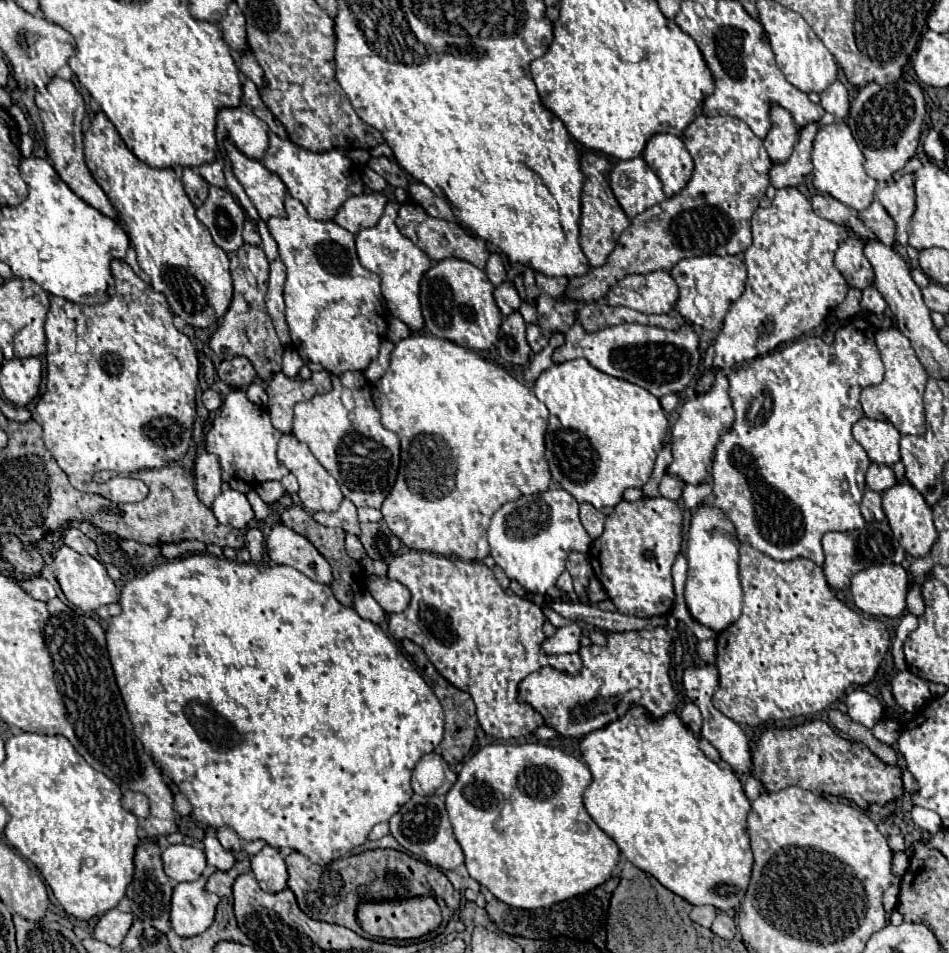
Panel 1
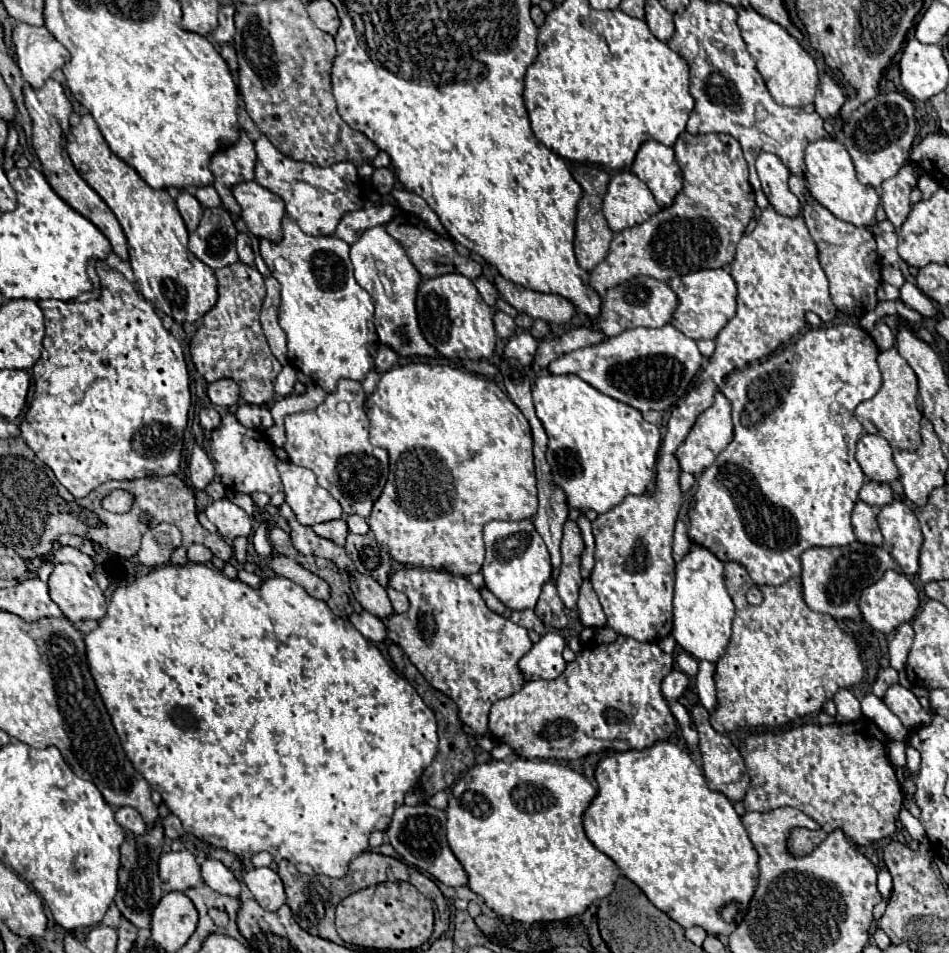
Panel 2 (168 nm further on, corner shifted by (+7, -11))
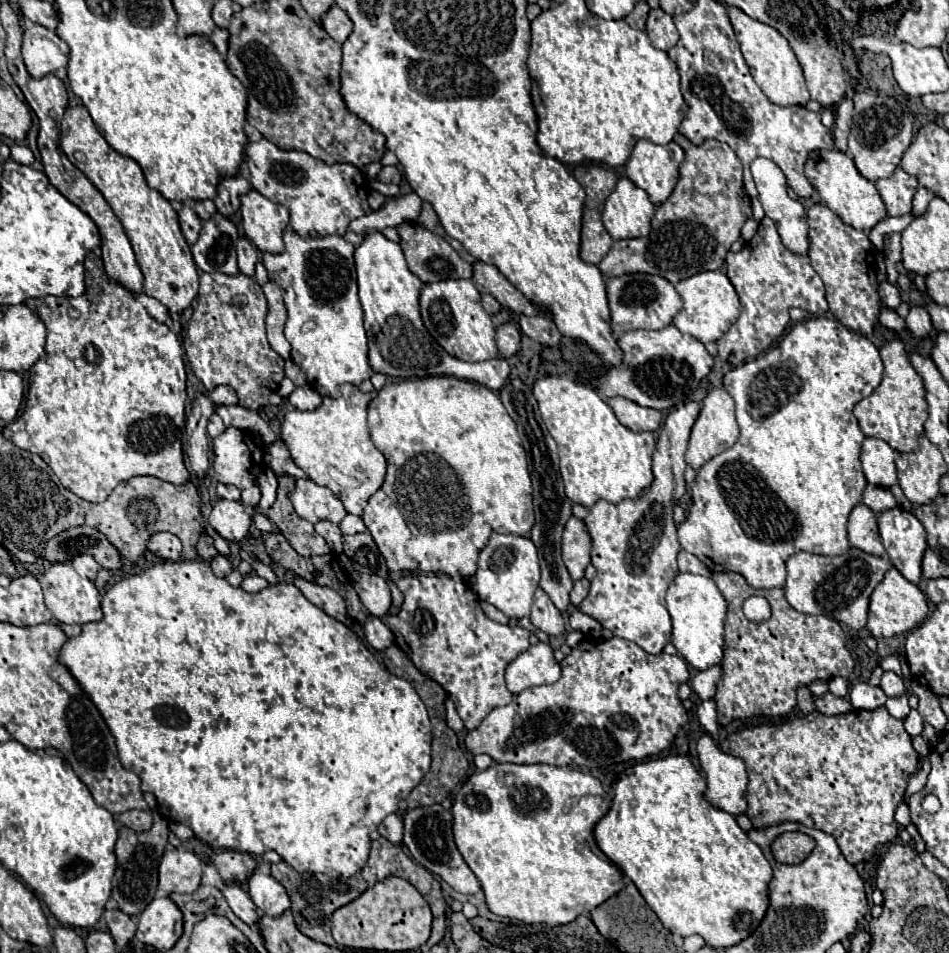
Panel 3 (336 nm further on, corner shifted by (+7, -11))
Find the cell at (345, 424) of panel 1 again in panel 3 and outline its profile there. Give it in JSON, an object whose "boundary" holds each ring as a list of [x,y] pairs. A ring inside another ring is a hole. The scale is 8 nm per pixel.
{"boundary":[[[341,385],[337,399],[325,397],[313,411],[293,409],[281,425],[281,439],[291,451],[293,461],[309,479],[333,491],[351,515],[361,517],[369,497],[383,485],[385,455],[371,443],[367,431],[367,405],[371,395],[361,393],[355,385]]]}

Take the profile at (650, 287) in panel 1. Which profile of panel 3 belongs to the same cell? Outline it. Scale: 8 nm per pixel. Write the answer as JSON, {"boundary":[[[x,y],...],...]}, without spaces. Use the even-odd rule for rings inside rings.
{"boundary":[[[631,273],[607,279],[607,299],[611,309],[613,333],[625,333],[631,329],[663,329],[683,307],[679,293],[667,279],[647,273]]]}

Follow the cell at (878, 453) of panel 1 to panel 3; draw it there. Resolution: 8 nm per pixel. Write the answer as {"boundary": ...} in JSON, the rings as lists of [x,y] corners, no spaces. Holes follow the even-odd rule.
{"boundary":[[[865,437],[861,447],[861,463],[863,473],[871,485],[891,487],[897,483],[897,469],[895,469],[895,451],[881,439]]]}

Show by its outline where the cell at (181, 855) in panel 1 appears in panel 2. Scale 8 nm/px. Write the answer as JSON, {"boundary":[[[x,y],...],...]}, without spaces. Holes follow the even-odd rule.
{"boundary":[[[189,851],[163,853],[159,859],[159,877],[161,877],[161,889],[165,893],[187,891],[189,887],[201,883],[199,865],[193,853]]]}

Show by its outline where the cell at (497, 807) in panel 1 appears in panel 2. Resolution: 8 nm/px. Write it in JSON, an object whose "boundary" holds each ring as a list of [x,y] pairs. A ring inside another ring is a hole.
{"boundary":[[[513,757],[513,759],[507,759],[507,763],[505,761],[489,761],[489,763],[471,767],[451,789],[449,807],[447,807],[447,841],[449,841],[449,847],[453,849],[455,857],[459,859],[459,863],[465,867],[465,871],[469,875],[469,889],[475,891],[477,895],[481,895],[485,899],[485,905],[489,909],[493,909],[497,915],[511,917],[515,921],[525,921],[525,923],[561,921],[567,917],[575,917],[575,915],[581,915],[597,899],[603,899],[605,895],[609,895],[619,877],[619,867],[615,865],[613,859],[609,859],[605,853],[595,849],[595,845],[587,839],[587,835],[583,831],[583,813],[587,811],[587,807],[591,805],[595,795],[597,795],[597,789],[581,773],[573,771],[567,765],[559,765],[559,763],[551,763],[551,761]]]}

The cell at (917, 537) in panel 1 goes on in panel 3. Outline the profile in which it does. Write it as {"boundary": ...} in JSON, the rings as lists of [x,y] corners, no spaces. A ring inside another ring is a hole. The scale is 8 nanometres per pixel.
{"boundary":[[[893,507],[879,515],[879,533],[891,563],[905,579],[919,583],[921,557],[927,547],[925,529],[919,519],[901,507]]]}

